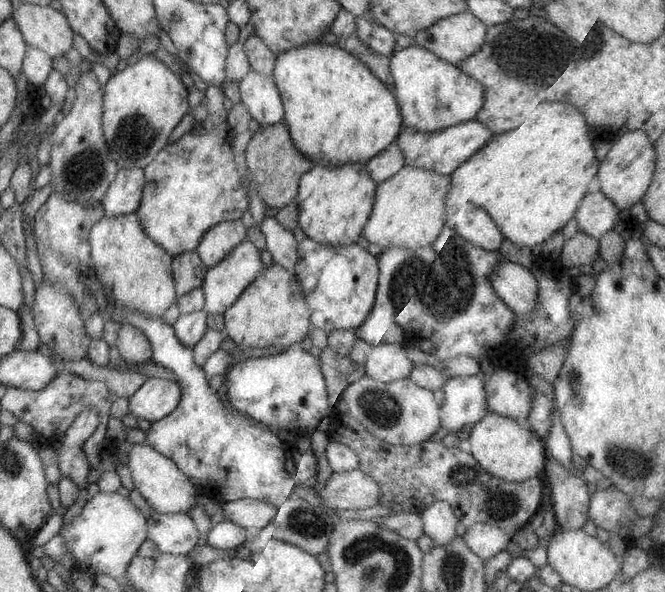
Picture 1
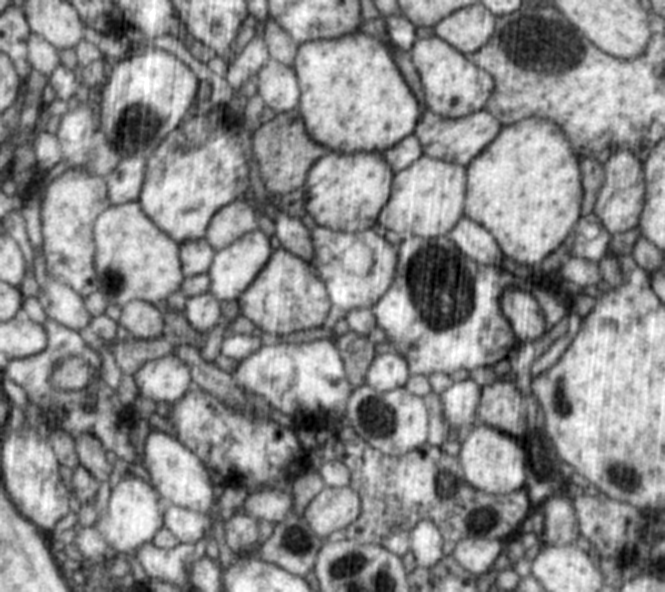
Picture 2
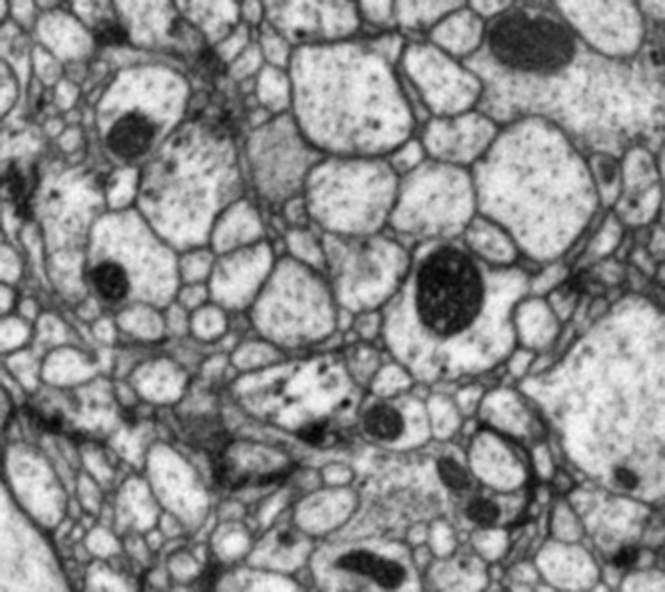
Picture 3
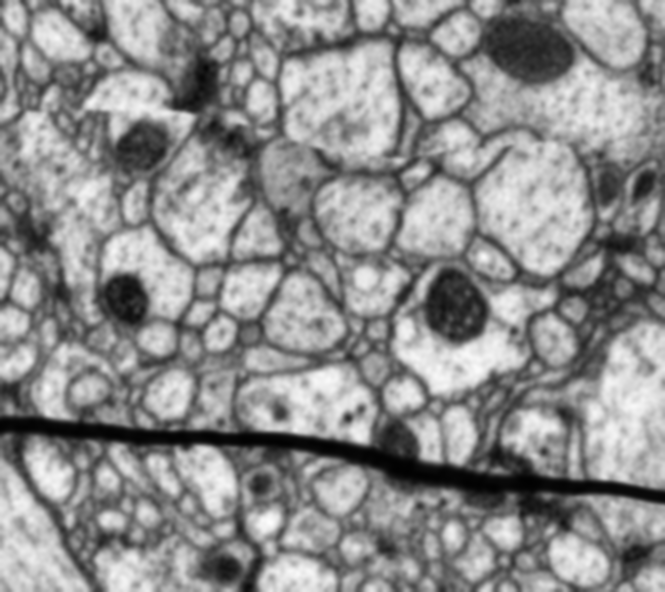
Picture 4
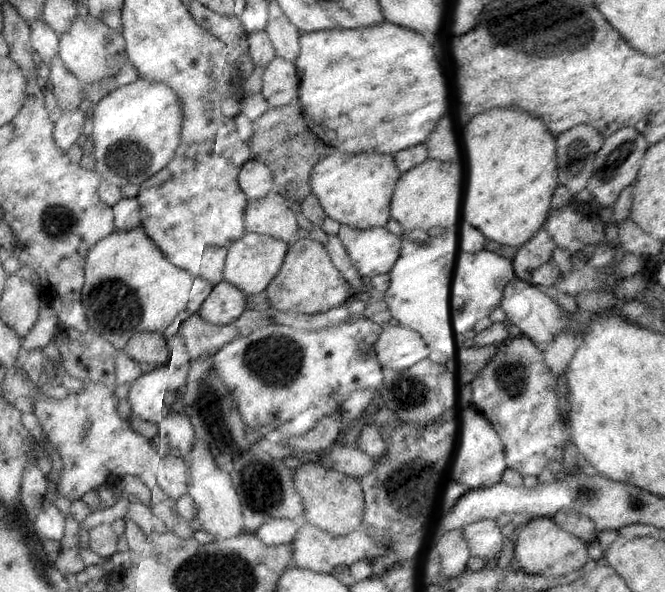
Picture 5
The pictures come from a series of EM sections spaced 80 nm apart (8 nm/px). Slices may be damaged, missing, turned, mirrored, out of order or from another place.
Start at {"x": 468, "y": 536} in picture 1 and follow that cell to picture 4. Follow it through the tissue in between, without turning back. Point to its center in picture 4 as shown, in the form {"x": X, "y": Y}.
{"x": 508, "y": 533}

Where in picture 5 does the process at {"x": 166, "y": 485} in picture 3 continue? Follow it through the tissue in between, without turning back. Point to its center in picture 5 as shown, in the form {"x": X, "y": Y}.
{"x": 217, "y": 504}

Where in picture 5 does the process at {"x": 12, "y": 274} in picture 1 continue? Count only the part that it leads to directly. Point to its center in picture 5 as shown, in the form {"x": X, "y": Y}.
{"x": 17, "y": 307}

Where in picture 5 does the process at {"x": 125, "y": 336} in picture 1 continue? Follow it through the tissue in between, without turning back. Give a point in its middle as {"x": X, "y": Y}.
{"x": 145, "y": 348}

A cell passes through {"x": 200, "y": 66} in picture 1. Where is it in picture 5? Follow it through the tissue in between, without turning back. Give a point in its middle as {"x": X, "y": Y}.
{"x": 225, "y": 28}

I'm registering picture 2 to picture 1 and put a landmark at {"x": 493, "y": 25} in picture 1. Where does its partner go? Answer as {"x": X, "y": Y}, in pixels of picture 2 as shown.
{"x": 500, "y": 15}

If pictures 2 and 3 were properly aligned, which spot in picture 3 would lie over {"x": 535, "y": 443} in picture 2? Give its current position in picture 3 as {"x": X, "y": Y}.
{"x": 533, "y": 441}

